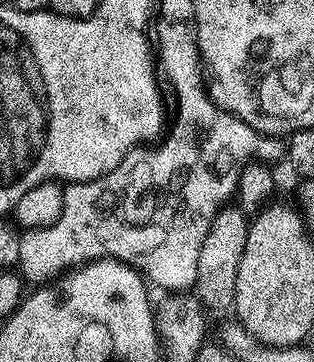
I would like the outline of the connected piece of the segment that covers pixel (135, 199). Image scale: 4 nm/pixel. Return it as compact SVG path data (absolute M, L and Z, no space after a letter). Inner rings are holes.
M219 105L214 109L203 109L203 117L184 117L183 114L178 114L174 121L171 134L169 129L162 138L163 145L133 149L126 153L121 164L113 167L113 171L109 171L104 177L71 183L64 188L61 219L44 229L28 229L20 236L17 269L24 282L43 283L46 282L43 281L46 277L55 277L62 269L71 271L93 261L110 259L131 266L150 284L152 281L153 284L160 285L160 290L194 290L197 259L201 256L205 235L209 235L209 227L220 209L230 202L227 200L236 196L241 171L255 158L263 163L284 160L287 157L287 145L278 137L266 137L263 133L253 131L249 123ZM103 221L119 223L135 233L143 231L143 237L149 235L155 237L155 241L145 243L143 239L143 243L129 243L129 237L135 233L105 231L99 225Z

